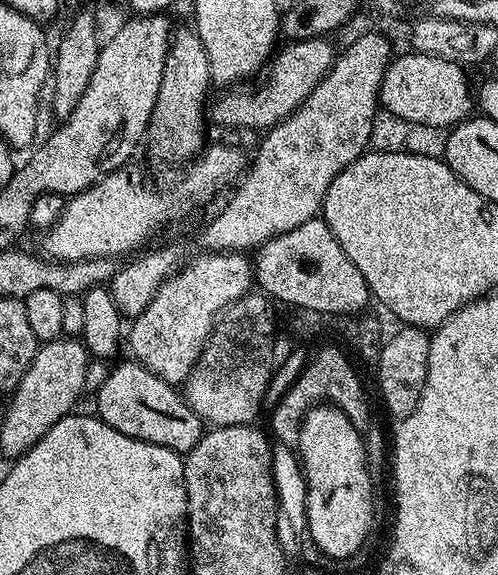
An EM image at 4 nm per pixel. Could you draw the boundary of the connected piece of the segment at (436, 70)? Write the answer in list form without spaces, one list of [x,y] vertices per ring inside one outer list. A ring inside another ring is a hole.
[[[410,50],[409,55],[398,54],[392,60],[381,82],[379,103],[384,110],[406,121],[422,125],[452,128],[462,119],[470,118],[475,107],[475,91],[469,88],[466,68],[455,61]]]

